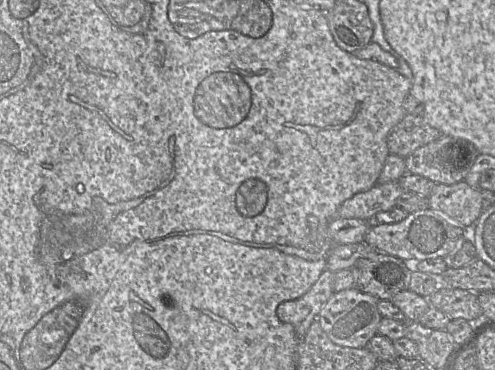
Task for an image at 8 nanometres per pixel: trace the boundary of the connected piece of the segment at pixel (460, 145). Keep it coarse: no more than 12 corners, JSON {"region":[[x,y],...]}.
{"region":[[441,135],[405,158],[436,184],[464,180],[479,152]]}

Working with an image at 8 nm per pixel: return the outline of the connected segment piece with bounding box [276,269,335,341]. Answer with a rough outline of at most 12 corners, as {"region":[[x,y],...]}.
{"region":[[325,269],[304,295],[278,305],[279,320],[299,341],[333,294]]}

